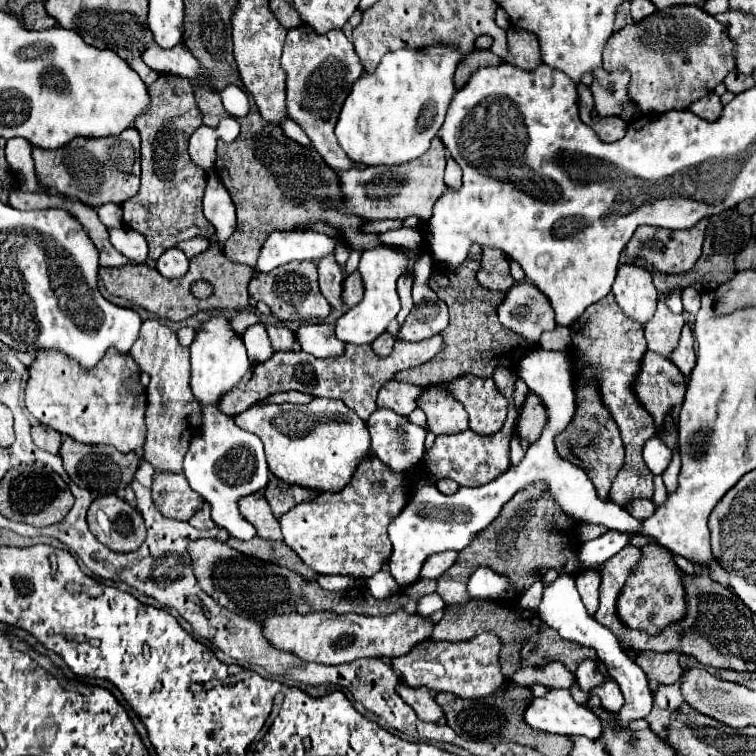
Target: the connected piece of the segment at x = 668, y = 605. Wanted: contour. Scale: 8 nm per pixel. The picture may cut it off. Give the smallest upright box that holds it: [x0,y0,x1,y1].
[617,544,687,636]

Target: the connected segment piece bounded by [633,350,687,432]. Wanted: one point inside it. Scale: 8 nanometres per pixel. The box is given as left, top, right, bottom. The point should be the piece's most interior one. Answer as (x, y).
(660, 386)

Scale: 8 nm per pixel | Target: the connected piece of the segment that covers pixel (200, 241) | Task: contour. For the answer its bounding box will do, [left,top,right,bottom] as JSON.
[175,238,211,258]

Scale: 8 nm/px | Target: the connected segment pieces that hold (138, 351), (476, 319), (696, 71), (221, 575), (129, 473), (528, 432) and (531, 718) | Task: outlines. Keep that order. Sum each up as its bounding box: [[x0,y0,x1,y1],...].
[[131,320,201,472],[395,250,535,388],[603,6,735,114],[189,538,405,622],[59,436,139,496],[517,396,545,440],[523,688,601,740]]

